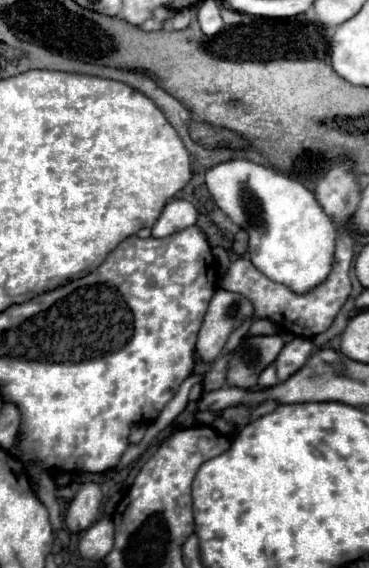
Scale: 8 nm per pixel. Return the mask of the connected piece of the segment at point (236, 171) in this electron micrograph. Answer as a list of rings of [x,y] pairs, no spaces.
[[[234,158],[220,164],[214,164],[206,170],[206,188],[210,196],[216,200],[218,208],[232,218],[234,224],[250,224],[246,232],[250,236],[250,260],[254,266],[274,282],[290,286],[294,292],[308,292],[316,284],[320,284],[332,270],[334,262],[334,236],[336,230],[330,218],[318,206],[314,194],[290,174],[276,170],[266,164],[256,164],[248,158]]]

